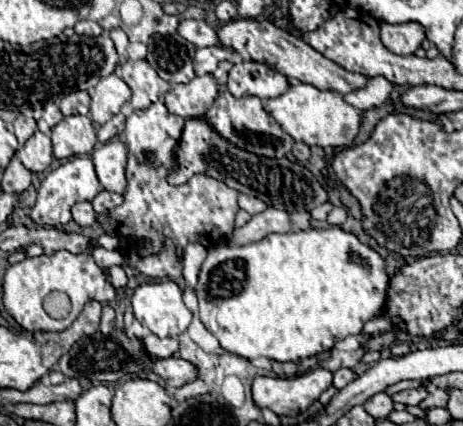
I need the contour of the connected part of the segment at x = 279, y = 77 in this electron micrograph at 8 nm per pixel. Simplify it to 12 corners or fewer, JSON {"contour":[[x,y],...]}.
{"contour":[[265,62],[231,68],[229,92],[275,98],[289,80]]}

